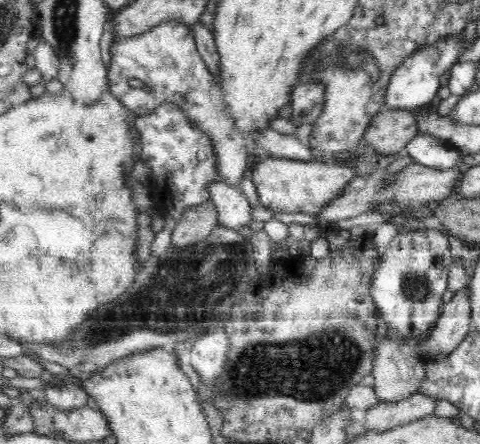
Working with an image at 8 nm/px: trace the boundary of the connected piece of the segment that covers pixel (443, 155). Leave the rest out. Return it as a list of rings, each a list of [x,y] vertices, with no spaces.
[[[419,133],[406,145],[414,163],[435,169],[449,169],[463,165],[463,154],[456,147],[445,144],[429,134]]]

